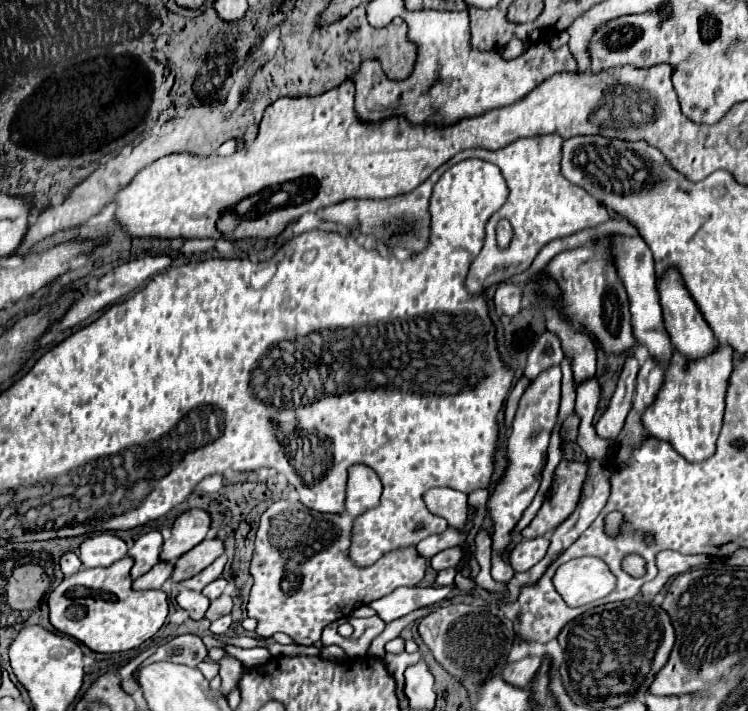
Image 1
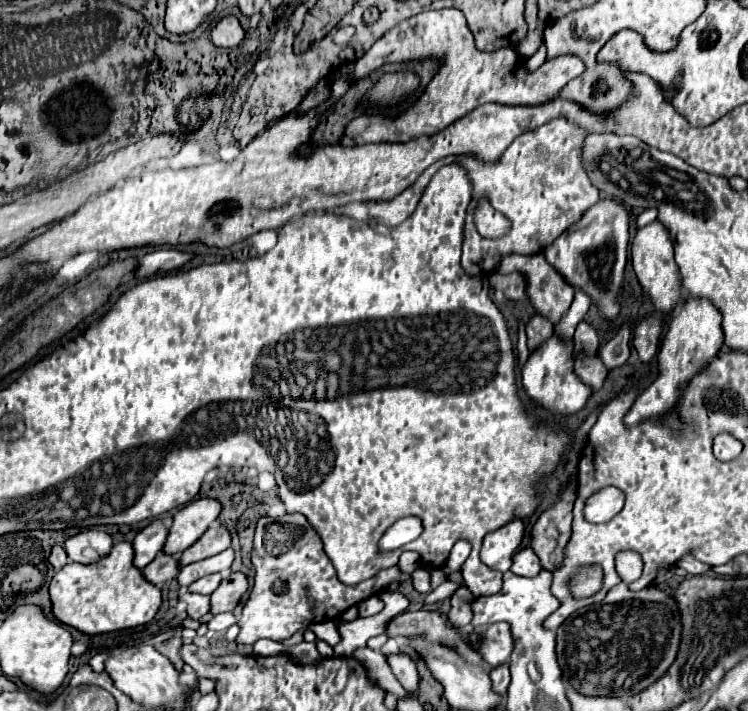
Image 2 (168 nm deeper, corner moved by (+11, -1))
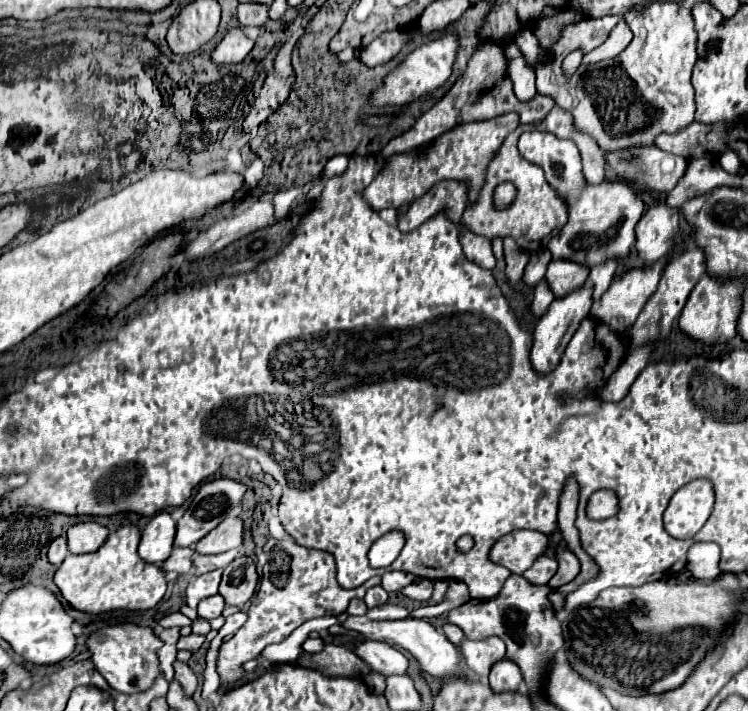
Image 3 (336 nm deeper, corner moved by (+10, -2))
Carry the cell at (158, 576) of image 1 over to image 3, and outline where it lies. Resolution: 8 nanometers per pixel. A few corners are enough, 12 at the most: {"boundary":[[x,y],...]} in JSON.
{"boundary":[[175,548],[167,558],[165,572],[187,574],[193,548]]}

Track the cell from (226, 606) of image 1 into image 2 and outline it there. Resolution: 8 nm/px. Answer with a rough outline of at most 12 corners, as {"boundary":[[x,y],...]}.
{"boundary":[[226,571],[210,595],[210,613],[232,611],[248,589],[244,573]]}

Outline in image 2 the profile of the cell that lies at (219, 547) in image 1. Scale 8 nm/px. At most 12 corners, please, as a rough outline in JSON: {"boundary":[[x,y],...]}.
{"boundary":[[214,525],[180,555],[180,567],[230,547],[230,533]]}

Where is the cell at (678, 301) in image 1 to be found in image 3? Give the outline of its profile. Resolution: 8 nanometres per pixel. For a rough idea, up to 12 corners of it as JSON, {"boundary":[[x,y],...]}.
{"boundary":[[651,206],[637,222],[645,264],[675,246],[679,208]]}

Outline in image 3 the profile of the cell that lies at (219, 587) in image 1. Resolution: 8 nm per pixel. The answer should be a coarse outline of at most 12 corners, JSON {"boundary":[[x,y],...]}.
{"boundary":[[221,570],[191,578],[186,604],[197,608],[203,598],[217,594]]}

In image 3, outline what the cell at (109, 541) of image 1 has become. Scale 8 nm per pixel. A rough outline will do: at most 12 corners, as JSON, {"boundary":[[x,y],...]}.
{"boundary":[[97,522],[67,530],[69,552],[95,552],[109,536]]}

